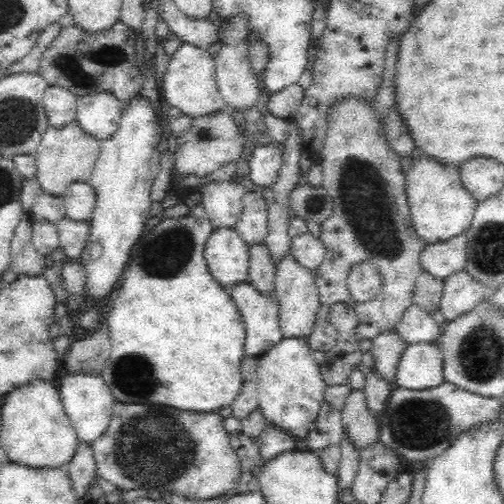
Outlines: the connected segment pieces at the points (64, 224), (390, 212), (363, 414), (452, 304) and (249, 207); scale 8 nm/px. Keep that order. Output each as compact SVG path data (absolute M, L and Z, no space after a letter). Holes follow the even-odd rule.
M64 216L53 223L58 233L60 250L64 258L75 260L80 257L82 243L88 232L87 221L72 221Z
M351 100L344 102L344 104L338 104L332 112L332 118L330 118L324 150L316 158L323 168L320 186L331 198L333 207L325 219L317 222L318 228L320 228L318 238L324 245L324 259L322 259L322 264L311 272L321 297L321 308L318 312L319 320L316 324L315 334L307 342L313 351L332 352L336 348L336 344L345 338L345 334L339 330L337 323L332 319L332 313L330 313L336 304L344 305L346 309L354 313L356 322L348 332L348 337L352 337L350 342L360 346L364 342L372 343L384 334L390 333L398 320L402 318L401 314L408 308L410 290L414 287L417 276L423 274L419 264L419 256L423 253L426 244L409 229L407 221L409 210L404 192L405 174L399 164L400 158L393 156L387 147L384 125L384 123L380 123L373 104L371 108L365 108L365 106L355 104ZM362 258L374 259L384 275L384 290L372 303L356 303L350 297L346 287L349 270Z
M354 390L341 411L345 444L358 455L370 444L374 444L379 436L378 426L365 410L363 390Z
M460 272L443 283L437 308L448 322L474 308L485 296L488 296L488 292L481 285Z
M257 190L244 195L244 210L235 231L249 249L265 244L268 236L268 217L265 200Z

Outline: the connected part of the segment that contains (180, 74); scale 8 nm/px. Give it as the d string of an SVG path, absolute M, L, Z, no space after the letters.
M181 43L167 67L162 93L167 104L178 107L191 117L208 116L220 111L221 100L215 85L215 58L209 53L209 48Z

